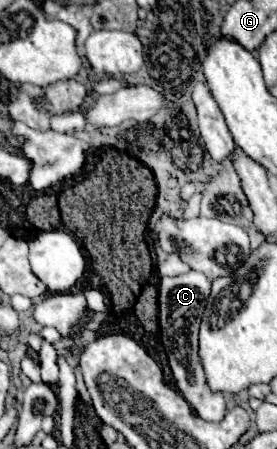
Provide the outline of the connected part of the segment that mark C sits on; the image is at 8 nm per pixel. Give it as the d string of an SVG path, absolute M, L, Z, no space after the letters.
M190 270L188 274L174 276L174 278L162 278L158 286L158 306L160 306L160 334L162 344L166 348L166 356L170 362L170 370L174 374L176 386L182 392L182 396L188 400L188 404L194 408L194 412L210 422L218 422L224 418L226 402L222 394L214 394L210 386L206 386L206 376L202 370L202 360L198 358L198 326L204 316L206 300L210 296L210 280Z

